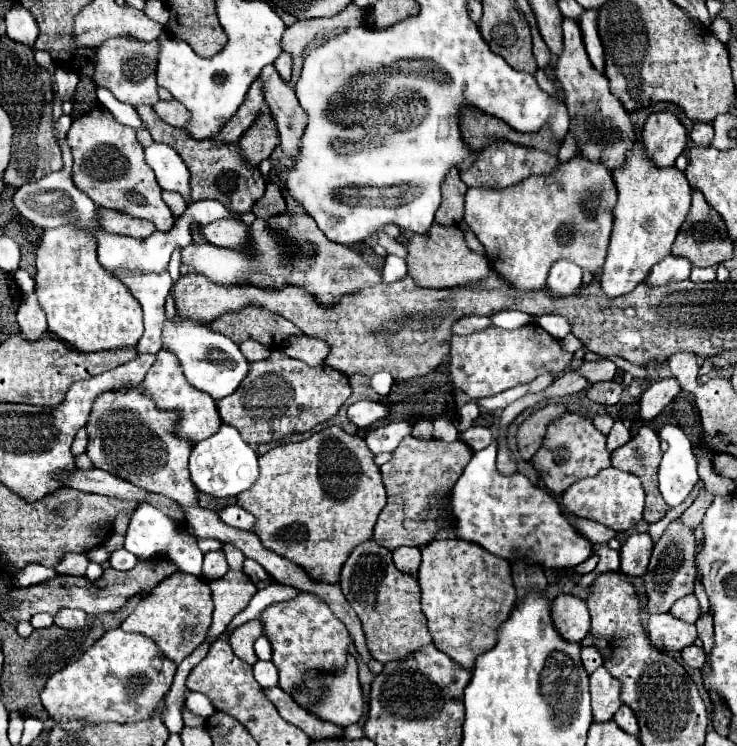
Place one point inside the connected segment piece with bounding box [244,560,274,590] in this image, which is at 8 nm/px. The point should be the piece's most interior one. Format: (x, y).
(260, 577)

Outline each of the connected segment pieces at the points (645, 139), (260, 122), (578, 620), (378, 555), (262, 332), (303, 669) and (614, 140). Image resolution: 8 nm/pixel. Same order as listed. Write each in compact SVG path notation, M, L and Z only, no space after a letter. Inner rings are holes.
M654 112L642 130L642 144L658 166L674 166L686 148L686 128L672 112Z
M264 108L260 118L242 134L238 146L244 154L244 158L252 166L258 166L262 160L266 160L272 154L272 150L278 146L278 142L280 142L280 136L278 136L276 122L274 122L270 110Z
M558 594L552 600L552 624L566 642L582 642L590 630L590 614L584 600L570 594Z
M374 538L358 544L348 556L342 574L340 588L362 622L366 634L366 648L370 656L382 664L400 660L420 646L430 644L426 618L420 608L420 586L410 576L400 572L392 562L392 552L380 546Z
M246 306L238 312L226 312L212 324L208 324L208 328L226 334L236 344L252 338L264 342L270 348L280 348L288 336L300 334L300 330L292 322L260 306Z
M300 592L294 600L280 602L268 606L258 616L264 636L272 646L272 662L278 668L280 682L278 686L292 694L300 686L304 686L304 678L308 670L338 674L346 666L346 658L352 652L352 636L346 626L332 614L328 606L314 594Z
M564 18L562 30L564 52L560 54L556 64L556 78L564 90L564 102L570 112L572 134L578 138L580 144L580 154L596 162L600 160L602 164L606 164L606 168L620 168L624 164L626 152L636 142L636 130L620 100L610 92L608 78L596 72L590 64L578 22L568 22L568 18Z

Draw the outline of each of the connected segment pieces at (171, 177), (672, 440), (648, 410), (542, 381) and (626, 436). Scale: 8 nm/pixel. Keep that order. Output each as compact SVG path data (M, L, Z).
M152 144L146 148L146 162L154 170L162 190L178 192L186 204L190 198L190 170L185 167L180 155L168 144Z
M664 426L658 432L660 440L668 442L668 450L660 462L660 492L668 506L682 504L698 482L692 444L678 426Z
M664 378L664 380L654 382L644 392L644 396L640 398L640 416L642 416L642 420L656 418L668 406L668 402L680 391L681 387L676 378Z
M542 374L528 386L528 392L542 392L544 388L548 388L552 384L552 380L554 380L552 374Z
M616 420L610 434L608 434L608 450L614 452L616 448L624 446L628 440L630 440L630 432L626 430L626 426L620 420Z

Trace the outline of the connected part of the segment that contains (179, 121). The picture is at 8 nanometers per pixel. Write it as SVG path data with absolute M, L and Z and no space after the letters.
M160 100L156 106L154 106L156 114L170 126L176 126L176 128L184 128L188 122L190 122L190 114L186 110L184 104L176 102L176 100Z

